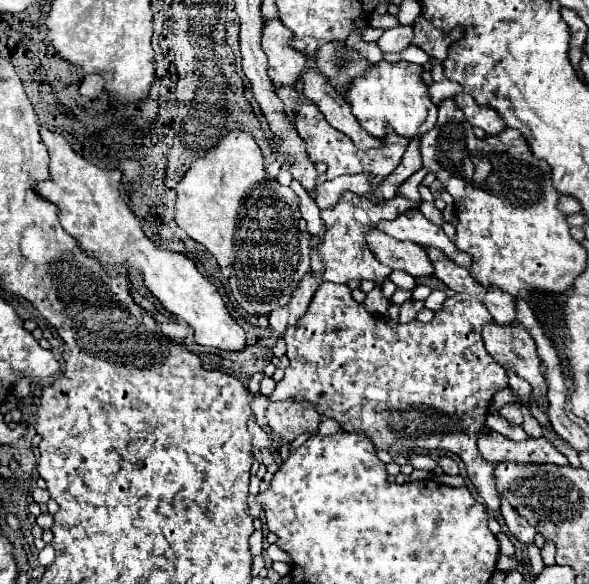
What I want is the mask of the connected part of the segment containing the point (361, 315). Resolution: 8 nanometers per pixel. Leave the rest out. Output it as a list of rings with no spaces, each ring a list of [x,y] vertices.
[[[322,283],[316,291],[306,315],[298,327],[288,327],[286,345],[290,365],[284,379],[276,385],[270,401],[308,401],[322,417],[336,419],[344,431],[366,433],[376,449],[402,451],[402,449],[444,449],[456,453],[464,465],[468,479],[476,487],[486,505],[486,513],[494,519],[500,517],[500,497],[494,485],[494,463],[482,459],[476,439],[486,425],[488,405],[492,395],[508,385],[506,371],[486,353],[480,329],[490,323],[488,309],[474,295],[456,293],[446,299],[444,309],[434,315],[430,323],[412,321],[408,325],[386,325],[382,317],[370,315],[366,307],[352,299],[348,285]]]

